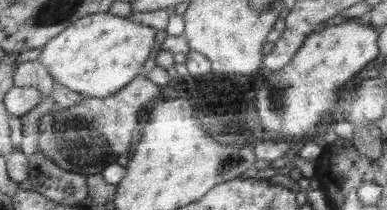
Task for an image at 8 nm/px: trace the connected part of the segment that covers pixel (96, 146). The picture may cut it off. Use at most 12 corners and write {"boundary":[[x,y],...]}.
{"boundary":[[144,75],[39,121],[68,172],[101,174],[133,148],[137,112],[161,100]]}

